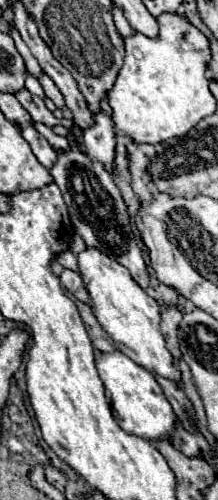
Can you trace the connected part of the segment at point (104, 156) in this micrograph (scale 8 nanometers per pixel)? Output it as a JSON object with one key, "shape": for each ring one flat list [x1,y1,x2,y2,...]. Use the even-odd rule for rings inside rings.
{"shape":[[104,113,94,115,96,125,84,129,82,143,92,161,100,161,108,173,116,171,114,153,116,153,116,129,114,121]]}

